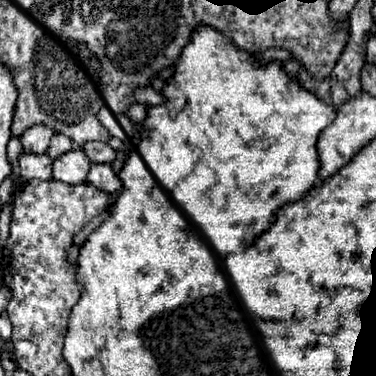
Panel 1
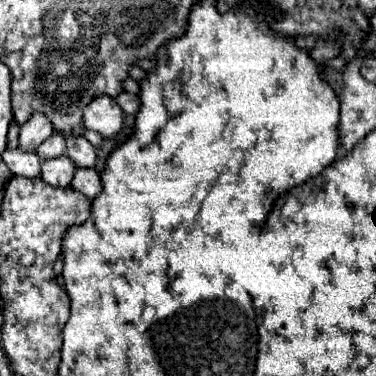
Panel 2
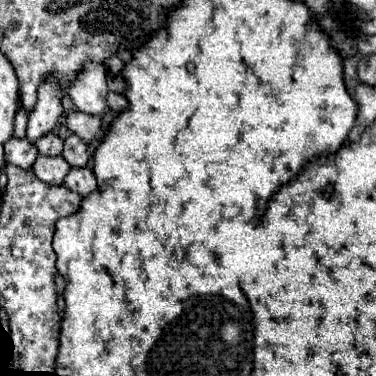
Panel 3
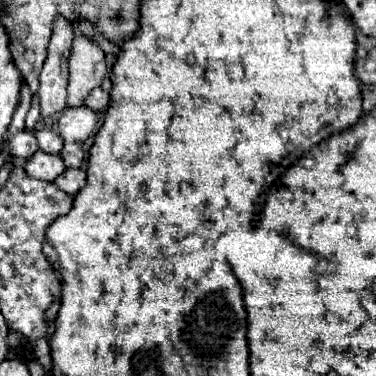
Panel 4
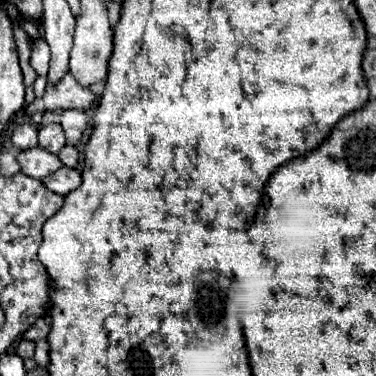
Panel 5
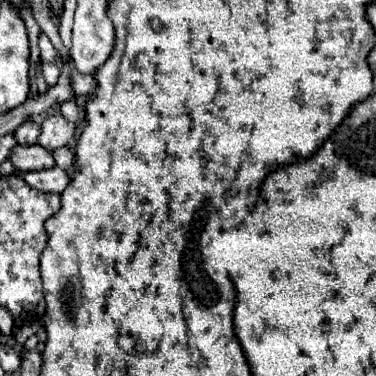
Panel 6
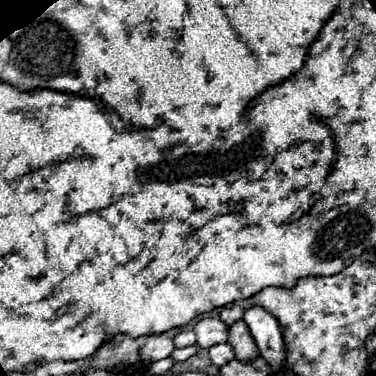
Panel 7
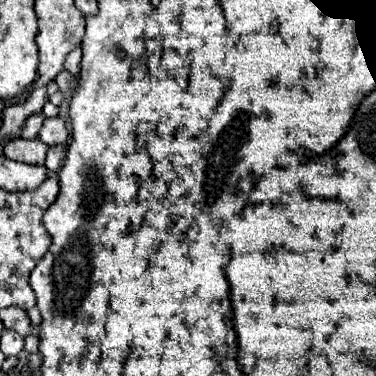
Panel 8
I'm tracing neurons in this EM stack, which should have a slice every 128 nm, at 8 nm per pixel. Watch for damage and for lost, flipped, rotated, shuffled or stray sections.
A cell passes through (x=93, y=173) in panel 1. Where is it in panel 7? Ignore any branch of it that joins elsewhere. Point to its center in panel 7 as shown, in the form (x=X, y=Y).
(x=264, y=326)

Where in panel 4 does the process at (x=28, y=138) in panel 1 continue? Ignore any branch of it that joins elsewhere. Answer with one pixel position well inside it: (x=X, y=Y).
(x=54, y=76)

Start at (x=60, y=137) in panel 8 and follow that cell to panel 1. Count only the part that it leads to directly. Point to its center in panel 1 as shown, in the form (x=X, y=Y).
(x=59, y=146)

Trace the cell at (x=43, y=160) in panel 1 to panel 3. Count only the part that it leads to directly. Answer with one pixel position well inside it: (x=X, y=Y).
(x=19, y=152)

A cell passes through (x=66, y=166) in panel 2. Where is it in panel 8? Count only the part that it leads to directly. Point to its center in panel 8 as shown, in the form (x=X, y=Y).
(x=31, y=152)

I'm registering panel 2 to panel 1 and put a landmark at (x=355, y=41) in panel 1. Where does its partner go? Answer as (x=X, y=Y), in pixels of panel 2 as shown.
(x=358, y=39)

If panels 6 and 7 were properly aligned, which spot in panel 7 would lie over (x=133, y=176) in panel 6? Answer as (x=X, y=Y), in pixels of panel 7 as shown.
(x=207, y=241)

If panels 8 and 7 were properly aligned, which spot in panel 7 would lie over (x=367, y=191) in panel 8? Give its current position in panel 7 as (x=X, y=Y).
(x=96, y=34)

